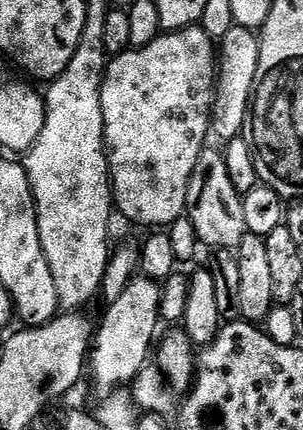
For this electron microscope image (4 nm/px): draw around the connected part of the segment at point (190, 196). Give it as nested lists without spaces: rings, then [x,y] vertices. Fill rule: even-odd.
[[[220,149],[202,150],[199,160],[195,160],[195,172],[191,172],[185,201],[187,217],[194,225],[198,243],[202,247],[209,246],[208,248],[213,250],[233,250],[241,243],[247,232],[241,200],[242,195],[237,193],[235,184],[231,184],[231,176],[227,173],[224,153]]]

